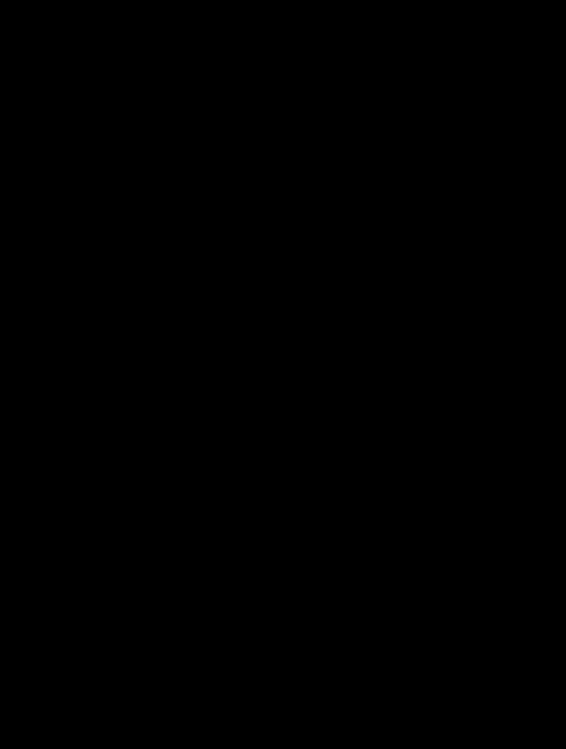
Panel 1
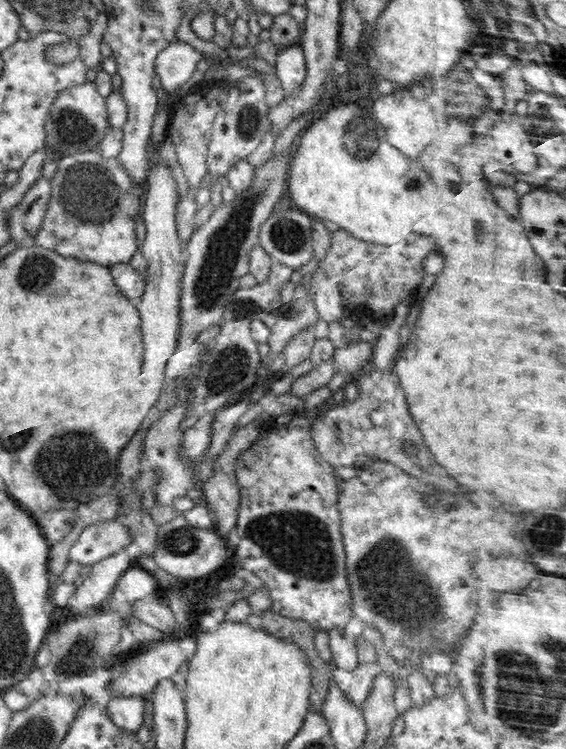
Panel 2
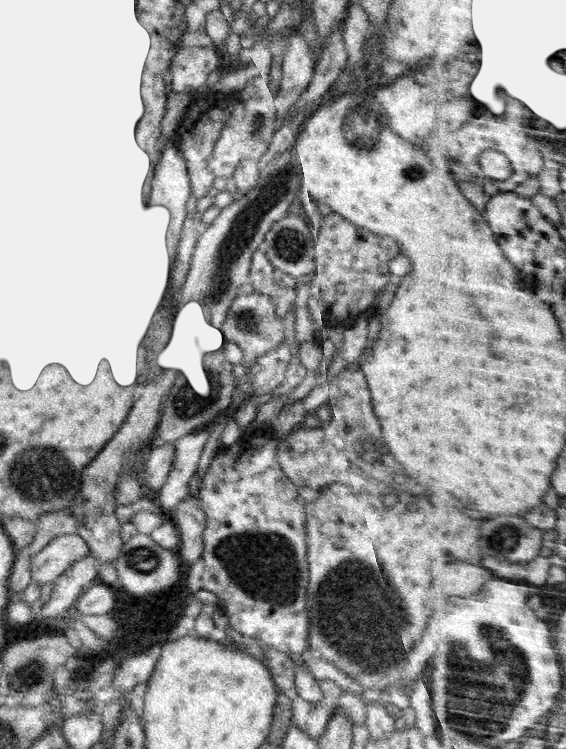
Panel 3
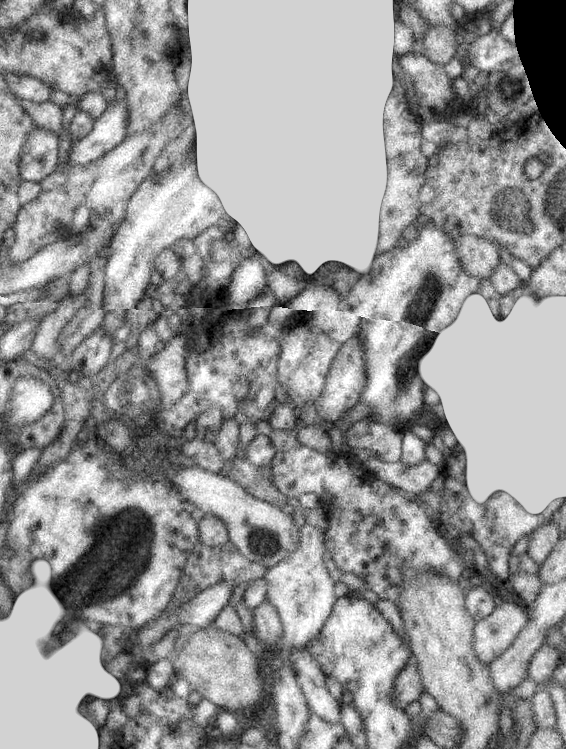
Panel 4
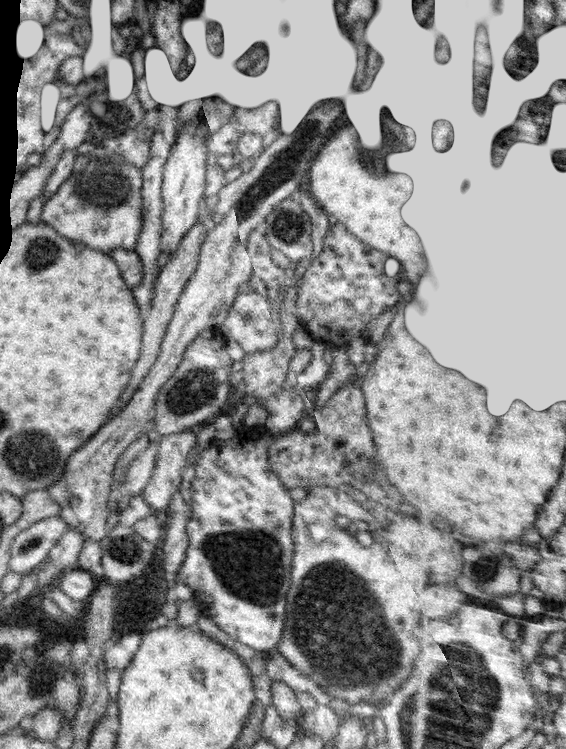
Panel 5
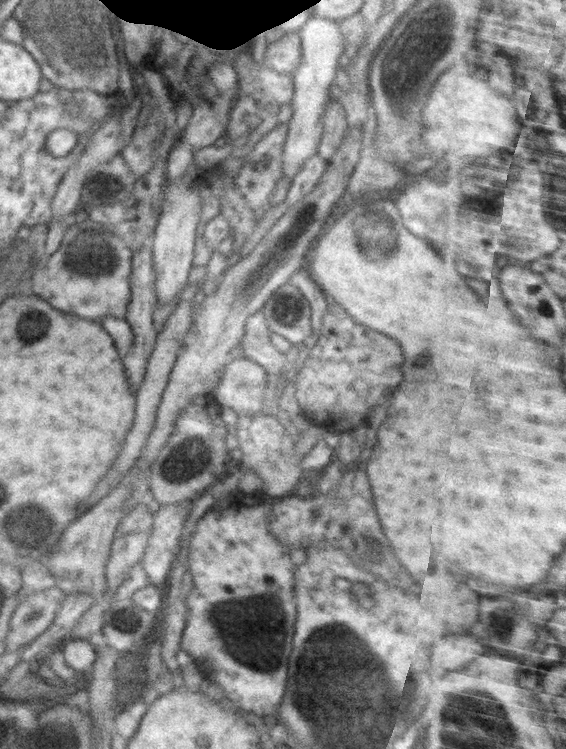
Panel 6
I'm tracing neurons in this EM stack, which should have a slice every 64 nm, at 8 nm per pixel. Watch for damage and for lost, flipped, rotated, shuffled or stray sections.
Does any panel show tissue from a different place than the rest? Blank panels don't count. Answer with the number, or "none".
4

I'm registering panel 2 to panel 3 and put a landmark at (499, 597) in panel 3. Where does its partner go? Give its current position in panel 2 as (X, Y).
(545, 591)

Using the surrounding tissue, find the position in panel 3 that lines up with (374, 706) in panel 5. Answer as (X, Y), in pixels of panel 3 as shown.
(401, 696)

